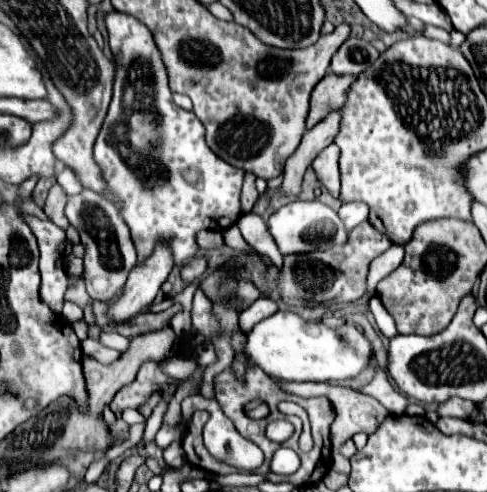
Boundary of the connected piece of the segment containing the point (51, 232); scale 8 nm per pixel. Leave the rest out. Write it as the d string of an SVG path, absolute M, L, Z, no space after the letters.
M21 214L25 224L33 230L39 252L41 252L41 298L55 312L61 314L63 294L67 290L65 258L61 254L61 244L65 242L65 230L51 220L39 220L29 214Z

